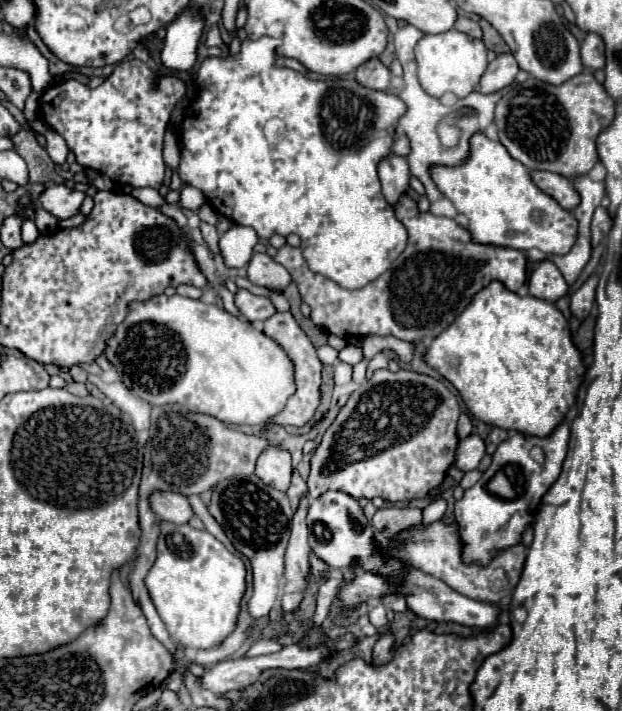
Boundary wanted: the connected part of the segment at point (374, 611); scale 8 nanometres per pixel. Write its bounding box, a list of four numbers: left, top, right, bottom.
[369,604,387,628]

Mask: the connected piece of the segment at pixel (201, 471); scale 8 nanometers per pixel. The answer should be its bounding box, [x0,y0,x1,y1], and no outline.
[129,404,267,650]

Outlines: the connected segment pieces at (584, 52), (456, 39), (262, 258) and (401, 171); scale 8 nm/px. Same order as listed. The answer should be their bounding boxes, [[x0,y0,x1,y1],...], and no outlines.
[[581,34,605,70],[415,30,487,98],[247,254,291,292],[379,154,409,206]]

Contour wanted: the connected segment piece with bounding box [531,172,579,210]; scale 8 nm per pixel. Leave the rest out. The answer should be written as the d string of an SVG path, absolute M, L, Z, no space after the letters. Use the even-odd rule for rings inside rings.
M531 172L531 180L535 182L535 186L539 190L543 190L551 198L555 198L557 204L561 204L565 210L573 210L577 206L579 196L571 188L567 178L553 174L553 172Z

